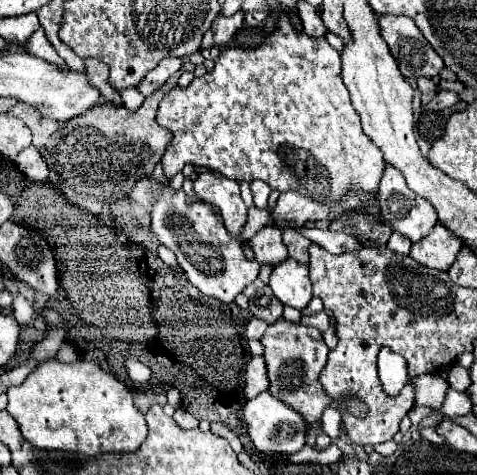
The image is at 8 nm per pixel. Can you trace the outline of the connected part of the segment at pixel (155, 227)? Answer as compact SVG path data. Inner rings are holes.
M160 182L160 190L150 186L150 192L154 194L150 228L158 236L158 242L176 254L178 264L188 274L188 280L204 296L234 302L234 298L258 278L260 264L244 258L240 242L228 234L224 220L212 210L210 204L188 202L186 192L182 188L172 190L168 182Z

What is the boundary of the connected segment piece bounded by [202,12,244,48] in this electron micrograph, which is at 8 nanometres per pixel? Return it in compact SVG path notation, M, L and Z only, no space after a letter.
M236 12L234 16L230 16L230 18L226 18L226 16L218 16L214 22L212 22L212 26L210 26L210 30L204 34L204 40L202 40L202 48L210 48L210 46L222 46L222 44L226 44L240 28L242 28L242 24L244 24L244 12Z

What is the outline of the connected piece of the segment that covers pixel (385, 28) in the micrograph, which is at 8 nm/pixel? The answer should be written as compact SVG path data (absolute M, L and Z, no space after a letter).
M380 16L380 34L388 42L390 54L398 62L404 78L432 78L442 68L442 58L434 52L414 20L408 16Z

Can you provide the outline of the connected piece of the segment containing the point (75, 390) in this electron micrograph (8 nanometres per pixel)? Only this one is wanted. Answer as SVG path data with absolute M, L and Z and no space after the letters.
M78 360L74 364L42 362L24 384L8 390L8 408L26 440L44 450L68 450L80 454L132 452L146 434L144 414L136 410L132 390L114 374L104 372L96 362Z

